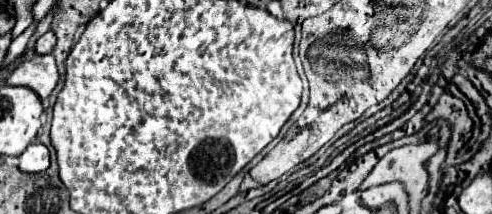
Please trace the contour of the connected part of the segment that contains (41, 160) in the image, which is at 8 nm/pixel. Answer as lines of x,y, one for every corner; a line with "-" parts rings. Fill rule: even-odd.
35,142
35,144
27,146
25,152
19,156
19,166
17,168
21,172
27,172
27,174
45,172
49,168
49,150
41,142

